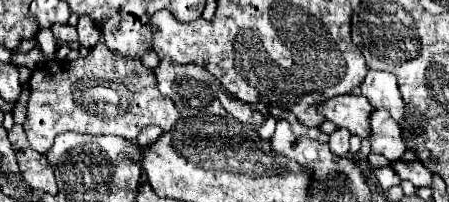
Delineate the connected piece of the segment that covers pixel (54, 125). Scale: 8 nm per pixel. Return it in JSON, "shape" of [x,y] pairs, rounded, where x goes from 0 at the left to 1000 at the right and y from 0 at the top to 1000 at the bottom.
{"shape":[[[234,208],[203,238],[194,287],[100,307],[73,347],[65,436],[69,465],[51,634],[73,743],[91,762],[114,743],[122,673],[140,653],[252,663],[301,693],[327,624],[354,624],[363,653],[376,653],[399,584],[376,480],[354,465],[341,347],[323,337],[310,297],[287,297],[238,248]]]}

